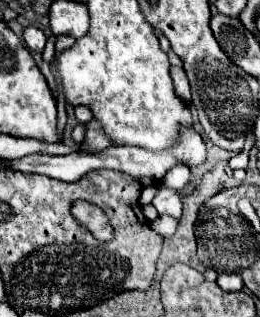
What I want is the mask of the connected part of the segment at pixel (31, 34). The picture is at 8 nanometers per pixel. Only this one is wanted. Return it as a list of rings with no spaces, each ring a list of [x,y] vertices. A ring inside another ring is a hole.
[[[27,27],[25,31],[23,31],[23,41],[25,41],[25,45],[27,45],[27,49],[29,51],[33,51],[33,53],[43,53],[43,47],[45,47],[45,33],[41,31],[41,29],[37,29],[37,27]]]

